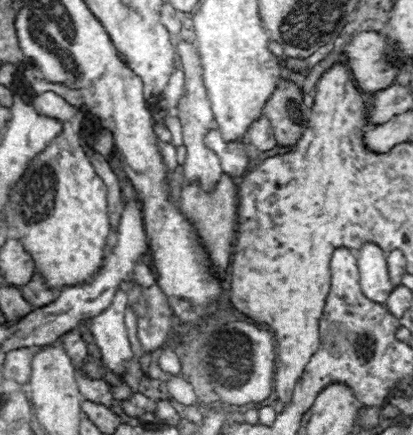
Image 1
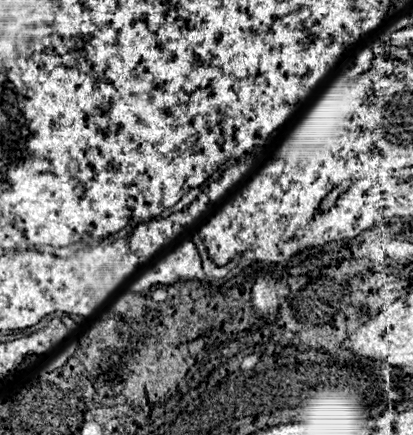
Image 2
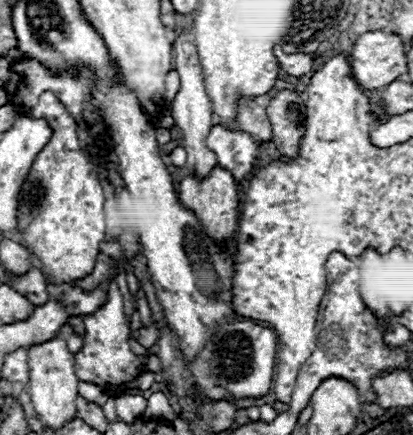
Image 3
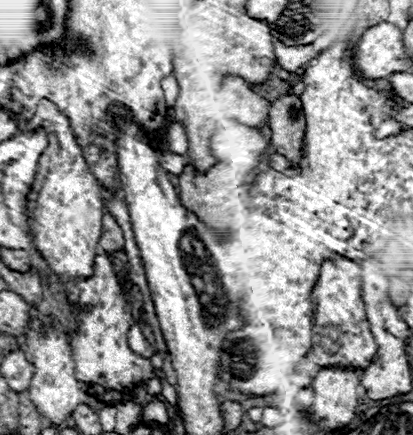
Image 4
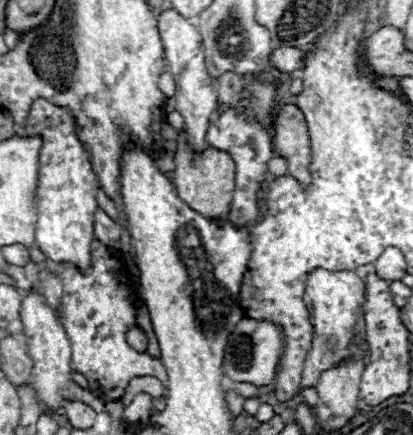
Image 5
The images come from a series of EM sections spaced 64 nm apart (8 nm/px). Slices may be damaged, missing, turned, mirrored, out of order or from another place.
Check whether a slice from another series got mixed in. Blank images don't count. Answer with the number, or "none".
2

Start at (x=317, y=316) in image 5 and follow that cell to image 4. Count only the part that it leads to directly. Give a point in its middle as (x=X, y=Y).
(x=338, y=302)

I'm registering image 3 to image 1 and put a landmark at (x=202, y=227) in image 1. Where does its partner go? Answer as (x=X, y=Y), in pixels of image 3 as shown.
(x=202, y=227)

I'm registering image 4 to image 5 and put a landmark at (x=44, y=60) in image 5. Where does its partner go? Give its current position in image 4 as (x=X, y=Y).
(x=45, y=65)

